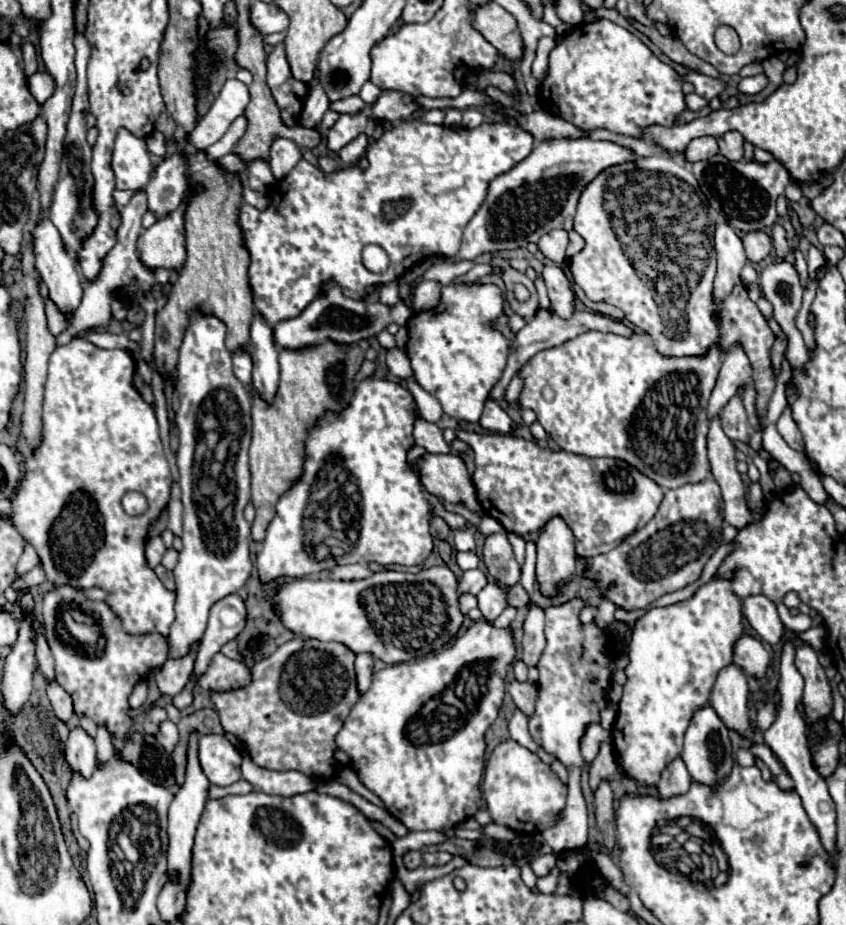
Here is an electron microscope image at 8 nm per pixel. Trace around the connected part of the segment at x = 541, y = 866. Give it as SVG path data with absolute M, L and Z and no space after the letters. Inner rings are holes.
M549 853L549 855L537 857L537 859L531 863L531 869L533 869L533 873L535 873L537 877L543 877L543 875L547 875L547 873L555 867L555 863L557 863L557 857L555 857L553 853Z

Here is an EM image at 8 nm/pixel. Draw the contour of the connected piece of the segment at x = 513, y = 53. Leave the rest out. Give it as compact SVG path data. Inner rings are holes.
M489 1L483 7L475 7L473 25L483 37L499 49L499 53L511 61L519 57L519 29L515 17L505 11L495 1Z

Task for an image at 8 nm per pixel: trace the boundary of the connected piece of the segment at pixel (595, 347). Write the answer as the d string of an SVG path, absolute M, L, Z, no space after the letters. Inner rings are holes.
M587 331L579 337L575 337L573 341L567 341L565 345L543 349L519 371L519 375L525 381L523 393L519 397L519 405L521 405L521 409L533 409L537 413L537 419L545 427L547 435L561 449L577 453L577 455L585 455L585 457L619 457L619 459L631 463L633 467L637 467L641 473L645 473L649 479L653 479L663 489L675 489L675 487L681 487L685 483L705 481L709 477L709 459L707 459L707 443L705 443L709 419L707 419L705 409L707 409L707 403L709 403L709 395L715 387L715 381L717 381L721 359L723 359L723 353L721 353L721 349L717 349L717 345L713 345L713 349L709 349L709 353L705 353L705 357L665 357L663 353L657 353L657 347L653 345L653 339L647 333L635 333L633 337L619 337L619 335L613 335L613 333ZM545 387L553 389L553 393L555 393L551 401L547 401L541 395Z

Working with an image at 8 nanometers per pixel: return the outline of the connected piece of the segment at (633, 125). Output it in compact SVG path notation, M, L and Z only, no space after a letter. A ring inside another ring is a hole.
M599 19L575 25L557 41L549 53L549 73L541 83L541 95L551 113L585 131L609 129L641 137L641 129L649 125L673 127L675 117L685 109L681 85L681 75L659 61L633 33Z

